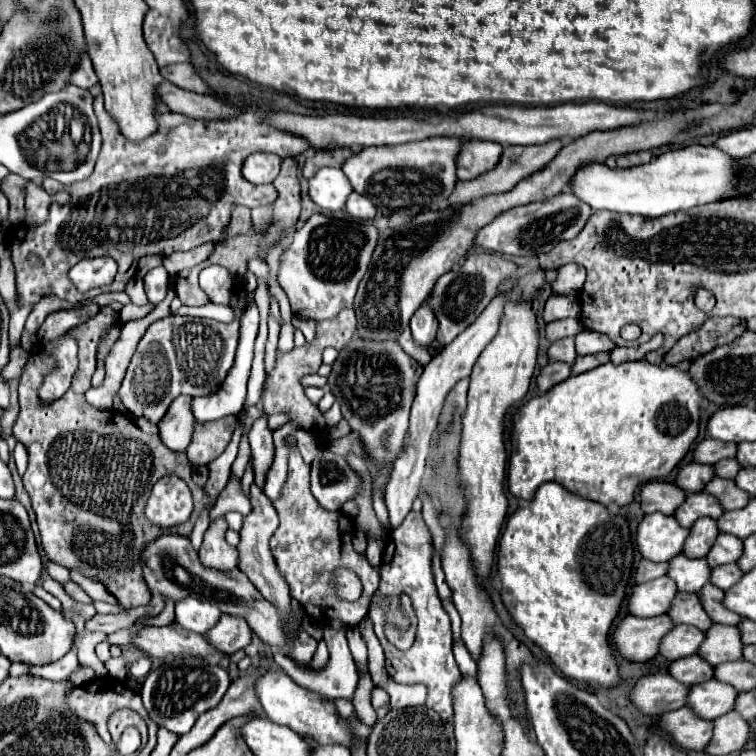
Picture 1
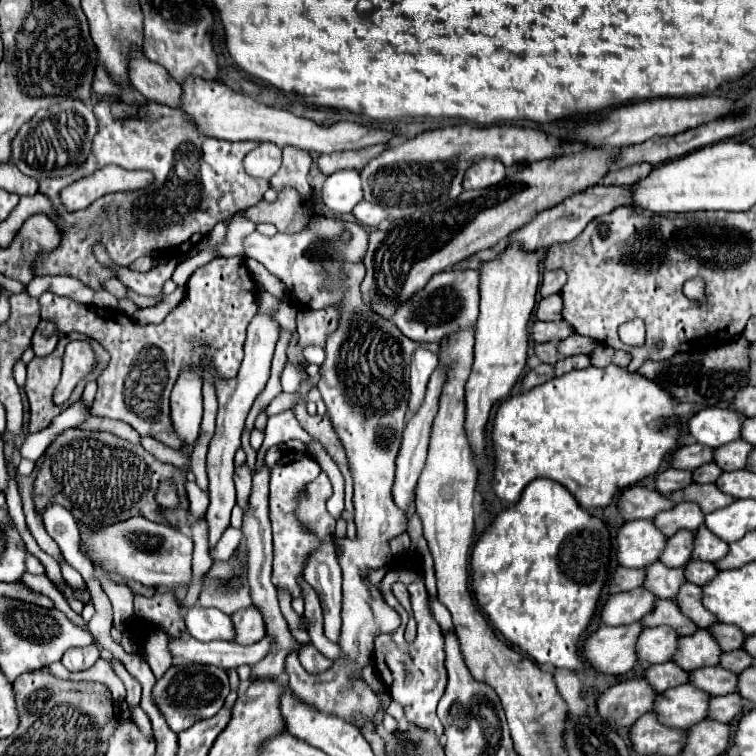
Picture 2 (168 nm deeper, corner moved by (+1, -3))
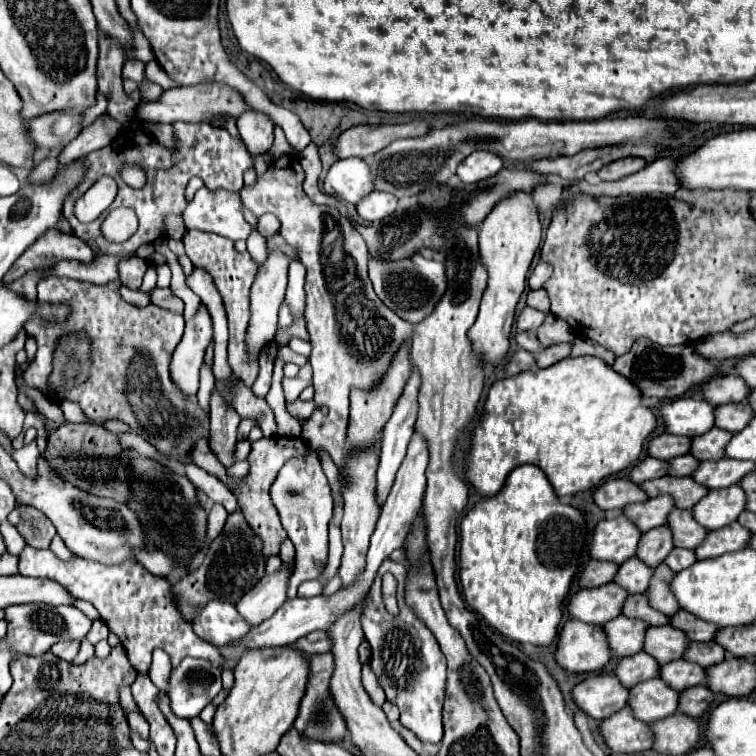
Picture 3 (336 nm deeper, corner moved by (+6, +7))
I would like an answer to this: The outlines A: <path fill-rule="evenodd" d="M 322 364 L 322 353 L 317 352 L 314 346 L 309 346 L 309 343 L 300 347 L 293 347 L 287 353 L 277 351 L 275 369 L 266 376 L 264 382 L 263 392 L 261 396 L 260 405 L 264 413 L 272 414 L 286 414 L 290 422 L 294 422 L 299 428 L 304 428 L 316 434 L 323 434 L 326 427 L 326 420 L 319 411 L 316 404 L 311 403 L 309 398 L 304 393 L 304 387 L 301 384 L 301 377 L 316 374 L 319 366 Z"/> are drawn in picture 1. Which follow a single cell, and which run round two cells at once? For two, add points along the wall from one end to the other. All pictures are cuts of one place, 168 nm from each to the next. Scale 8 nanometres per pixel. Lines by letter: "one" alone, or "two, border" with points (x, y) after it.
A: one

